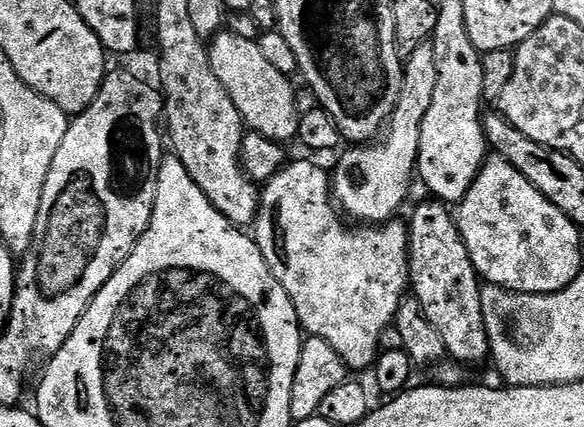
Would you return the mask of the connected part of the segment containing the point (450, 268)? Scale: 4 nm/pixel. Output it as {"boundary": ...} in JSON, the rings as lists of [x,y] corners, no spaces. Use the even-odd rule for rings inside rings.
{"boundary":[[[428,200],[412,214],[408,227],[408,281],[411,293],[422,304],[426,320],[438,328],[446,343],[448,358],[465,368],[491,359],[490,336],[482,316],[482,279],[470,260],[470,252],[456,227],[453,211],[436,200]]]}

